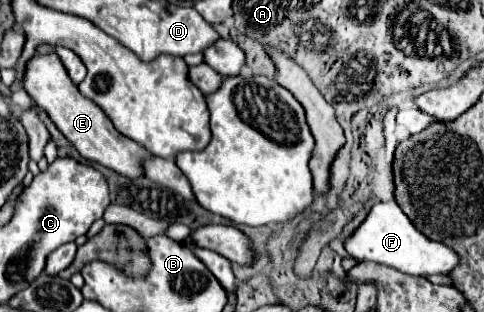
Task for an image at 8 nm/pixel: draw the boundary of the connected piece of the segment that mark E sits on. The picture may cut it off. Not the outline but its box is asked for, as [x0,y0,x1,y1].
[22,53,150,177]

